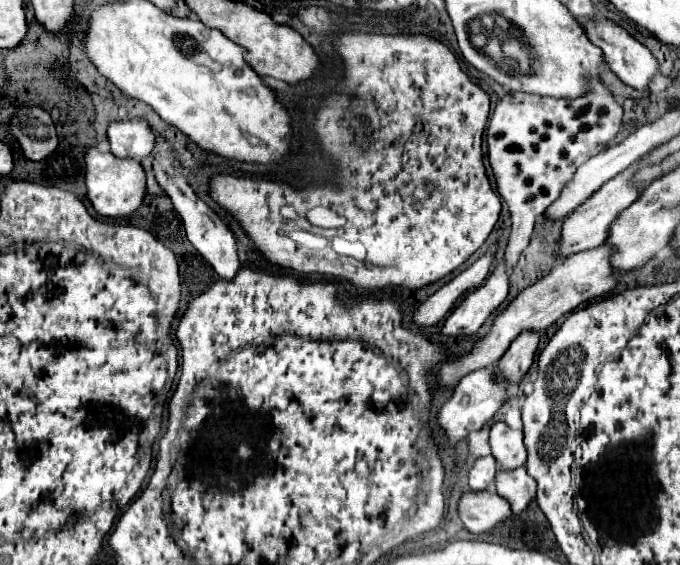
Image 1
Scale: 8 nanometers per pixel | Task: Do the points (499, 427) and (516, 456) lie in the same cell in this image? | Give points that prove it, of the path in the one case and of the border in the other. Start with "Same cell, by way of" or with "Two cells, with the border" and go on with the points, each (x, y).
Same cell, by way of (499, 440), (515, 444), (521, 454)

